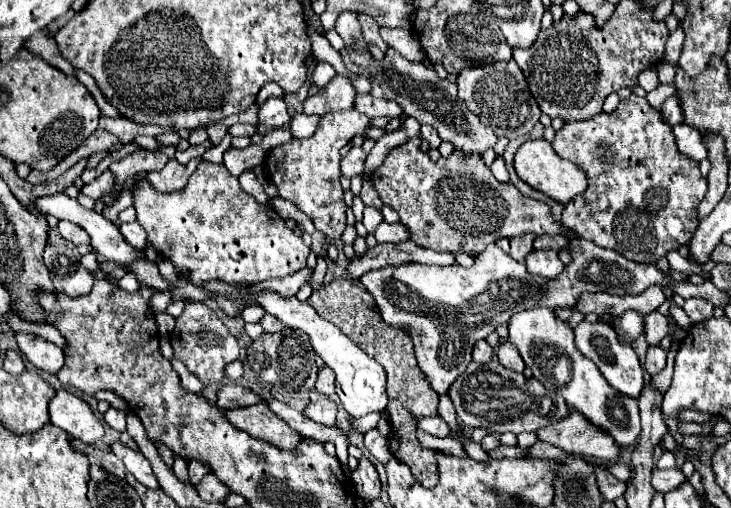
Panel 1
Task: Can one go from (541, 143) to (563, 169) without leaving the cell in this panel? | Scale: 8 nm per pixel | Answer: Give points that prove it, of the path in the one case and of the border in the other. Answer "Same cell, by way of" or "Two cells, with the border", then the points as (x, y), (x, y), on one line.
Same cell, by way of (550, 157)

